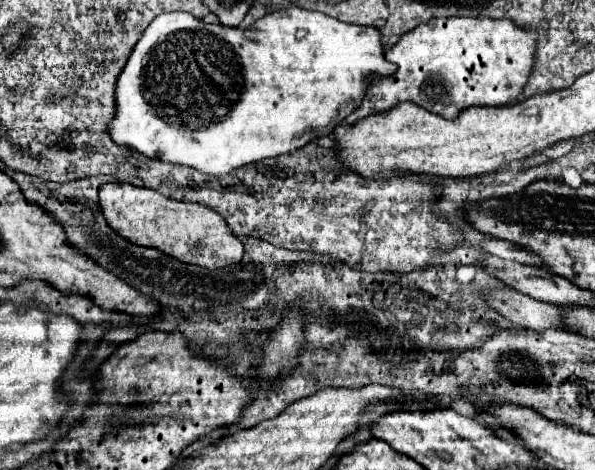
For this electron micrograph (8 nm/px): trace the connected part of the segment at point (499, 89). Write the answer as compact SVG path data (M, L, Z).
M507 17L429 19L413 31L407 31L399 43L385 53L387 61L397 63L397 73L387 79L375 77L367 89L365 101L343 121L343 125L355 125L403 101L411 101L447 119L459 117L467 107L501 107L515 103L535 65L537 39L535 29L523 29Z

